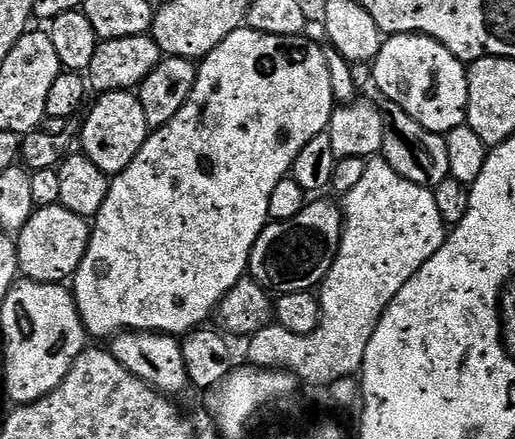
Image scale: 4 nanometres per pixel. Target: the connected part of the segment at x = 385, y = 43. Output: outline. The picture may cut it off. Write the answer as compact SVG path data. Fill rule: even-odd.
M412 32L410 34L402 35L391 35L388 38L385 38L381 42L380 51L376 58L371 64L370 70L372 70L372 79L380 91L380 95L383 98L394 101L395 104L403 110L409 113L420 125L422 125L426 130L434 132L436 134L447 135L454 128L463 126L467 122L468 116L468 103L469 103L469 85L468 85L468 76L469 72L465 62L459 58L452 51L446 49L440 42L434 38L430 38L428 35L422 35L417 32Z

